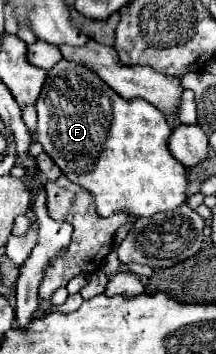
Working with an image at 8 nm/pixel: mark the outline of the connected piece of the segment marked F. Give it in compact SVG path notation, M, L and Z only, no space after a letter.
M63 58L47 72L35 108L39 114L39 144L73 184L95 196L99 216L117 212L127 212L135 218L153 216L173 210L187 200L189 178L185 166L167 148L173 128L149 102L121 98L93 70Z

